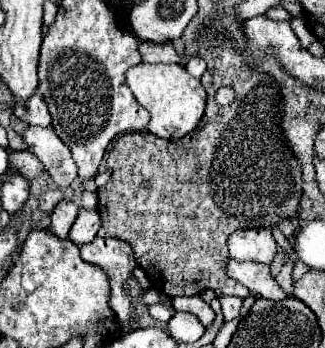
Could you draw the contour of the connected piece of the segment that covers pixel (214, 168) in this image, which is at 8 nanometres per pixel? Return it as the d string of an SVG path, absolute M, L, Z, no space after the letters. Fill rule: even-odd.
M211 31L199 37L199 55L207 61L207 71L201 77L201 83L207 89L207 109L197 129L183 139L171 141L155 137L147 131L121 135L107 155L111 177L97 191L97 211L101 215L101 229L97 235L127 241L133 247L137 265L147 273L153 287L167 293L167 297L199 295L205 289L213 289L221 291L223 295L245 299L249 295L247 287L235 283L225 271L225 259L229 257L227 237L241 227L273 227L279 223L279 219L295 217L303 193L301 167L287 147L283 133L279 149L283 171L275 171L275 115L279 117L281 105L281 89L277 81L245 65L241 55L233 49L231 39L213 35L217 33ZM221 85L227 85L235 91L235 99L227 107L215 103L215 93ZM285 161L287 165L293 165L293 171L285 171Z

